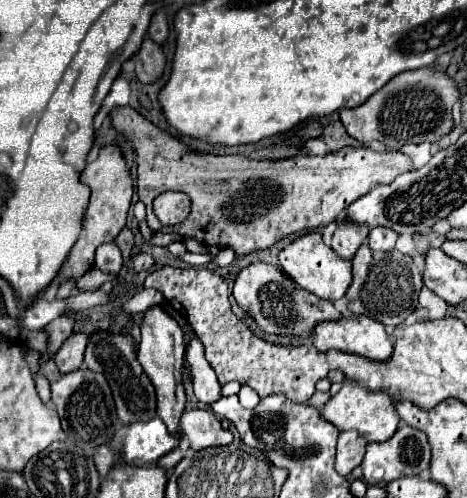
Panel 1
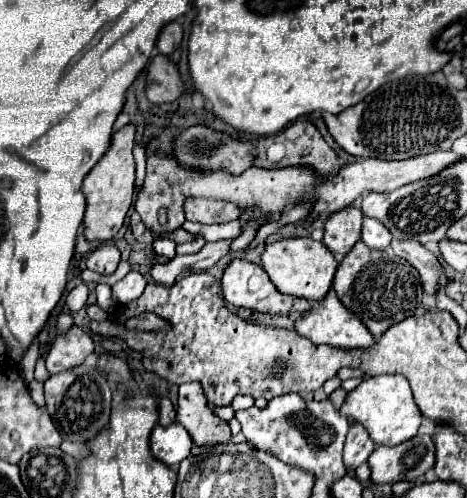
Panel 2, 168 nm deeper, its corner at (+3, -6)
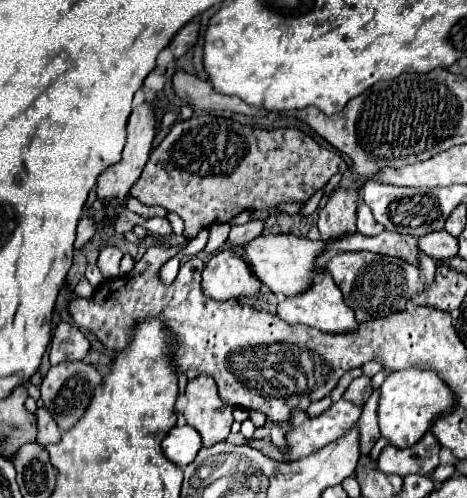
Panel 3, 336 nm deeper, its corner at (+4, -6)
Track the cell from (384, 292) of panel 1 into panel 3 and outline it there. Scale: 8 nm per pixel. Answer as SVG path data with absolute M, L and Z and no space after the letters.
M337 253L329 259L327 271L333 275L337 287L345 295L345 303L353 309L355 319L359 323L369 319L381 319L395 311L403 311L407 301L423 291L423 281L419 277L419 269L397 257L383 257L377 253Z

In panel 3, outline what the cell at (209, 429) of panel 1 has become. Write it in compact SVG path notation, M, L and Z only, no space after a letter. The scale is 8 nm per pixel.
M199 375L187 383L185 395L187 407L183 415L187 423L199 431L203 445L211 447L225 441L233 423L233 407L221 401L217 383L209 375Z

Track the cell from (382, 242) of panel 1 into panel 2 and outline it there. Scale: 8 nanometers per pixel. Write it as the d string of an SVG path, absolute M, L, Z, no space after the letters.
M364 219L362 225L362 241L372 249L372 251L384 251L392 243L392 233L376 219Z

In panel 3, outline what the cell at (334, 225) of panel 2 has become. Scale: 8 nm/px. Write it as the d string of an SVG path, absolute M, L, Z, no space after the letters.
M335 189L329 195L329 201L319 211L319 221L317 221L323 241L357 231L355 229L357 205L359 205L357 189Z

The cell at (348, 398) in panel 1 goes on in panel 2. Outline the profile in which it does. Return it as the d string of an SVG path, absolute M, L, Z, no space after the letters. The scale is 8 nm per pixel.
M380 375L364 379L346 395L340 413L354 423L364 425L376 445L398 445L402 441L408 441L418 433L418 427L422 423L422 413L412 399L408 379L404 379L402 375Z

